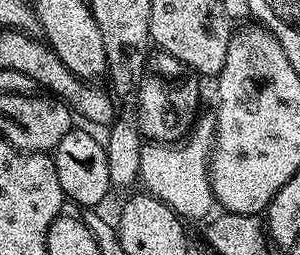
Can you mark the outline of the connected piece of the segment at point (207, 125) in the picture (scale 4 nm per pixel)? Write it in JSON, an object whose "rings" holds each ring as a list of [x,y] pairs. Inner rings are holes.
{"rings":[[[201,114],[181,142],[147,142],[140,148],[139,180],[142,185],[144,183],[143,188],[153,197],[166,202],[182,219],[200,219],[214,207],[215,197],[209,182],[208,163],[215,134],[215,118],[211,114]]]}

